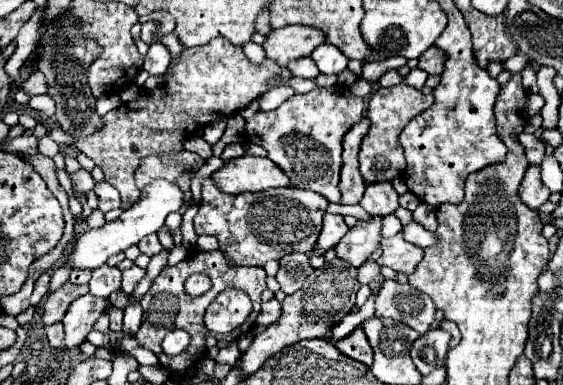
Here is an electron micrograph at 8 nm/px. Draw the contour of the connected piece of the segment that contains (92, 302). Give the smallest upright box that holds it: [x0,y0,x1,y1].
[59,293,105,351]

